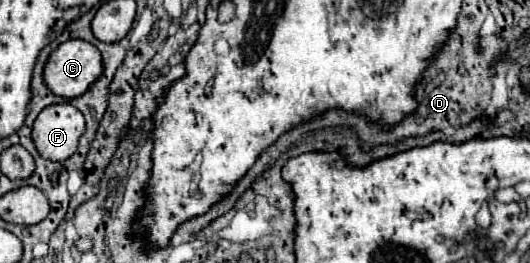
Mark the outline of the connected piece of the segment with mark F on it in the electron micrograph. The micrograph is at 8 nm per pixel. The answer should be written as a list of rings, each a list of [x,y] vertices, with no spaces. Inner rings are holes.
[[[72,104],[44,108],[32,128],[32,140],[42,158],[64,162],[78,150],[78,140],[86,130],[84,116]]]

